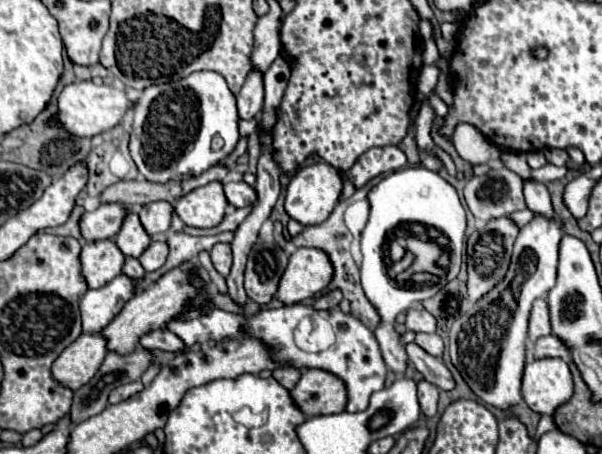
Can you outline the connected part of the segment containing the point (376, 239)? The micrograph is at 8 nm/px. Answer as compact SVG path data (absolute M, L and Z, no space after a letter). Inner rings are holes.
M402 168L392 172L390 176L382 178L378 186L374 186L368 194L370 200L370 220L366 224L366 228L362 230L362 288L364 294L368 296L368 300L378 308L382 322L376 328L376 340L380 344L382 356L386 366L396 372L398 376L404 376L406 372L406 364L408 364L408 356L406 350L400 342L400 336L394 332L392 324L396 320L396 316L404 310L410 308L412 302L418 300L426 300L430 296L434 296L440 290L440 284L434 286L426 286L416 290L416 294L412 290L400 288L398 282L394 278L390 278L388 270L386 270L386 262L384 262L384 242L386 236L392 228L396 228L398 224L424 224L424 226L432 226L436 230L440 230L448 240L450 240L450 266L448 266L448 280L454 280L456 274L460 272L463 262L463 251L465 250L465 232L466 232L466 211L462 208L460 198L454 190L454 186L450 182L446 182L440 174L428 170L428 168Z

